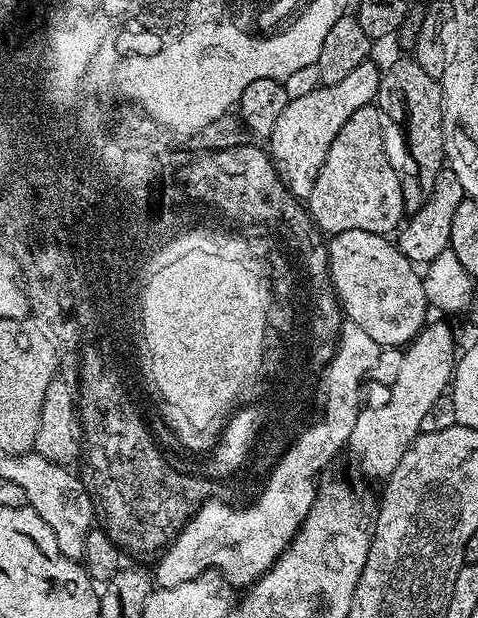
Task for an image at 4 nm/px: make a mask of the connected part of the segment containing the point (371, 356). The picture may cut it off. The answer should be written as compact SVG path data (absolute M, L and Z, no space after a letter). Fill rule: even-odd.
M344 321L339 332L339 344L335 347L335 355L321 375L321 390L323 388L323 419L308 425L301 432L301 441L291 454L283 459L282 465L275 470L270 485L265 489L263 498L252 506L226 506L225 504L205 504L199 508L187 522L175 539L158 555L153 582L158 588L177 588L177 584L191 582L194 578L208 572L219 571L228 583L235 586L250 587L260 576L271 569L271 566L283 554L283 549L295 539L299 525L311 511L315 502L317 479L323 468L338 454L339 449L346 447L351 439L353 424L357 424L357 416L361 409L359 401L363 398L363 377L371 373L373 364L377 364L380 352L377 340L369 337L357 324Z

